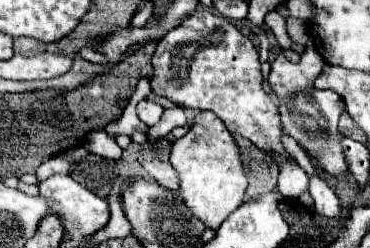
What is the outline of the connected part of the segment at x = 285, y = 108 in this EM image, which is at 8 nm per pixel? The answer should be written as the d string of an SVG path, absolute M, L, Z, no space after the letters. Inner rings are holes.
M309 47L299 63L291 63L283 53L271 63L271 73L267 77L273 93L279 97L279 115L281 115L281 129L291 139L299 143L299 147L313 159L319 159L319 167L327 171L327 175L335 179L343 179L347 171L347 159L343 155L343 147L339 147L339 139L343 135L337 129L337 121L345 109L343 99L335 91L321 91L313 87L315 75L323 69L323 57L315 51L315 47Z

